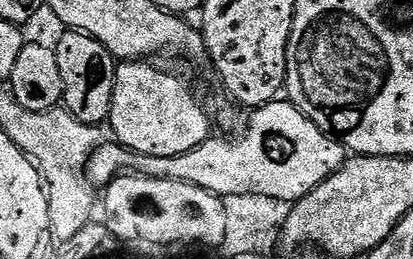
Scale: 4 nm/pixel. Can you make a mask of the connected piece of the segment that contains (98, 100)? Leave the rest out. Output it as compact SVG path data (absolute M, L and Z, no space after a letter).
M67 32L56 48L59 72L63 72L64 109L84 126L101 126L111 112L111 96L115 92L118 59L99 40L89 34Z

